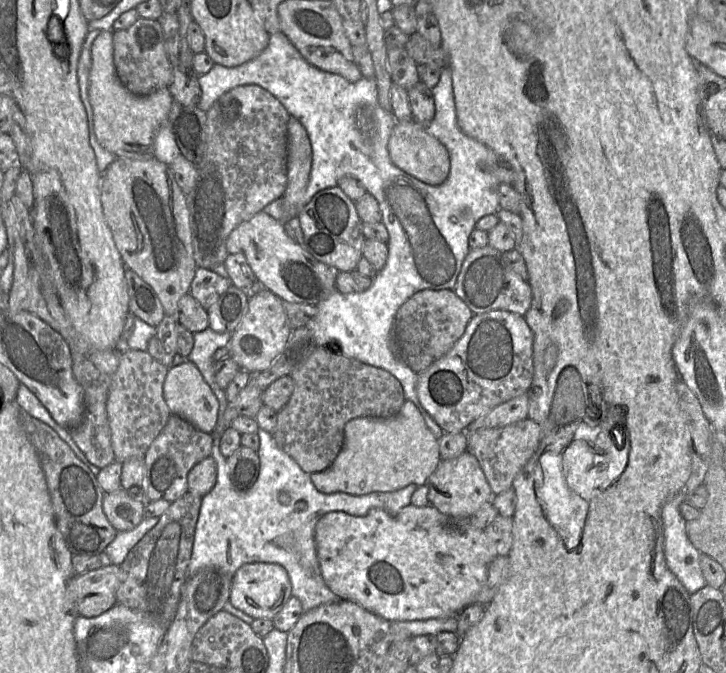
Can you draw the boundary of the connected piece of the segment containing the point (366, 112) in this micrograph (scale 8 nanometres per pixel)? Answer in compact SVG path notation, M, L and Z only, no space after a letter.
M280 32L269 35L268 46L255 59L236 67L225 67L214 63L208 73L199 75L198 83L201 92L197 107L207 112L220 96L232 88L240 85L258 85L276 97L290 116L295 117L304 126L311 143L312 166L303 195L295 205L285 202L281 197L262 210L281 223L285 224L297 217L316 193L338 186L338 182L346 176L358 180L366 192L376 198L382 214L381 222L389 234L386 264L373 278L371 286L361 293L342 294L336 289L333 290L316 305L317 314L306 324L306 327L312 332L317 346L332 345L332 349L337 351L335 353L339 352L347 358L391 373L401 383L405 399L414 403L427 427L437 439L440 439L444 431L426 412L418 399L418 374L412 371L395 351L393 341L395 315L400 306L419 291L454 289L463 261L470 251L468 244L470 233L482 217L494 214L500 208L499 186L501 182L490 171L489 165L500 164L502 161L491 149L464 134L458 126L449 67L442 69L440 80L432 89L435 116L426 128L447 148L450 171L441 185L431 186L417 180L392 163L388 142L396 120L391 112L379 105L375 79L362 77L357 82L349 82L338 74L322 71L308 63L284 34Z

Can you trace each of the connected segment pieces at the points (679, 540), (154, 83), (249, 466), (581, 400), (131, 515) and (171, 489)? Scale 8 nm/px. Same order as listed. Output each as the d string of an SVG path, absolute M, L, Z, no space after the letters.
M679 491L662 509L663 550L668 568L691 595L707 583L699 565L701 553L690 542L679 511L685 499L685 493Z
M139 17L129 28L113 31L113 60L119 80L134 95L149 95L169 87L172 81L172 66L165 51L163 28L158 19Z
M246 446L238 447L226 458L229 478L235 489L249 490L256 482L260 471L258 452Z
M566 367L557 382L550 417L556 425L581 420L588 400L586 384L575 367Z
M127 490L104 493L103 511L111 525L119 531L130 531L144 519L145 503L133 498Z
M172 414L143 456L146 501L167 500L172 503L187 493L189 471L194 465L211 456L212 445L211 433L204 433L185 419Z

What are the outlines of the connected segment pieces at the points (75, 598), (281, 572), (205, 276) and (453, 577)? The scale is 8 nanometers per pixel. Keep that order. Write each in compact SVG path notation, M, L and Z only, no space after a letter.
M110 564L73 575L67 593L79 616L96 617L117 604L120 567Z
M250 562L240 566L234 574L228 601L254 619L273 619L291 595L291 581L283 565L273 562Z
M198 267L189 294L207 310L231 285L228 278L223 278L212 270Z
M410 503L395 515L391 515L381 508L373 508L363 516L354 516L344 511L328 512L316 523L315 544L321 573L327 586L339 598L353 600L365 609L389 621L427 620L457 616L465 607L476 603L476 595L480 593L487 580L488 566L497 557L495 546L487 539L483 530L471 524L469 517L453 517L440 512L430 504L416 506Z

